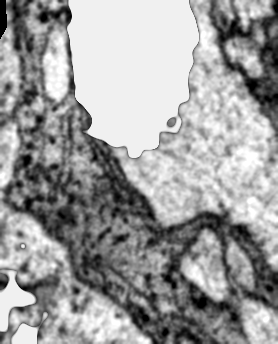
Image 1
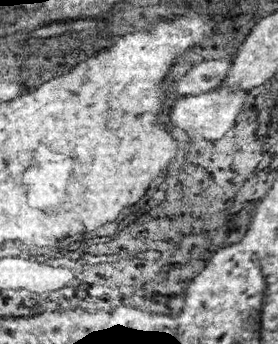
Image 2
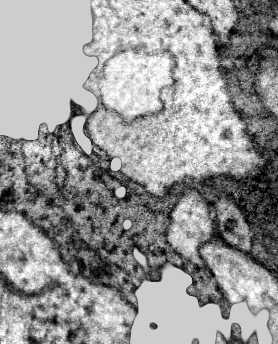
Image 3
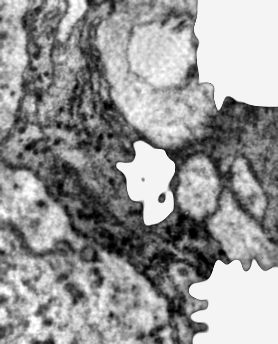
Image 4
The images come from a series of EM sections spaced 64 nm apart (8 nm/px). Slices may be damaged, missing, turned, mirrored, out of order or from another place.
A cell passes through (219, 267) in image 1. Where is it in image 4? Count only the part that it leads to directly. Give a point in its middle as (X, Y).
(199, 185)

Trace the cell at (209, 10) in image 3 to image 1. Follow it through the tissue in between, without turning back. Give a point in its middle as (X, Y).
(243, 49)

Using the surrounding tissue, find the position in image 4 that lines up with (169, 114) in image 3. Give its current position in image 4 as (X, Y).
(190, 87)

